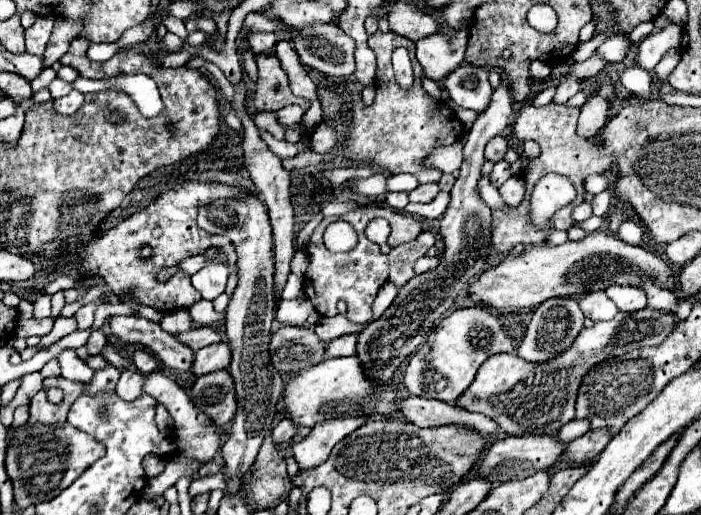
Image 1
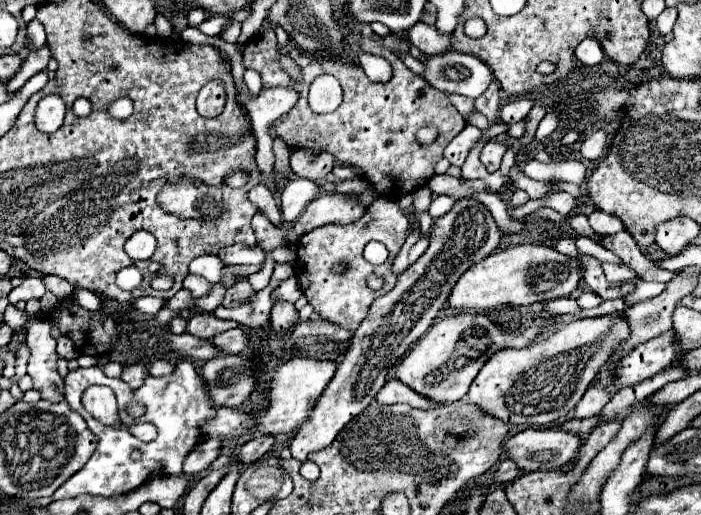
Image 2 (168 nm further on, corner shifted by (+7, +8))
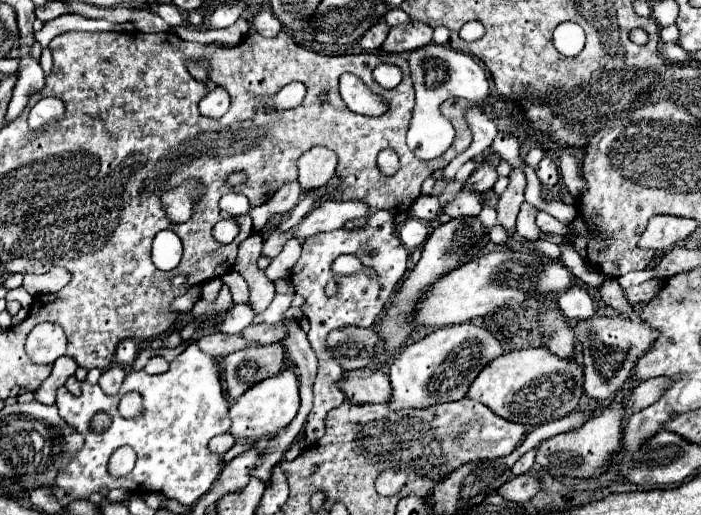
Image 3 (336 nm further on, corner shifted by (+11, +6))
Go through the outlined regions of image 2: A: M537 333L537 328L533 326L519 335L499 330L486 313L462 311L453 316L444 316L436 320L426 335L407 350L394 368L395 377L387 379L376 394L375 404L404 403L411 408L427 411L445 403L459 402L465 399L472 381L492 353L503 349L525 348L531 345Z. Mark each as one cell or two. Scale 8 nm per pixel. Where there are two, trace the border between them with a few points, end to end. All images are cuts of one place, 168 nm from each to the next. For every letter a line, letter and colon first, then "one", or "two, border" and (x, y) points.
A: two, border (395, 377), (413, 390), (441, 404)

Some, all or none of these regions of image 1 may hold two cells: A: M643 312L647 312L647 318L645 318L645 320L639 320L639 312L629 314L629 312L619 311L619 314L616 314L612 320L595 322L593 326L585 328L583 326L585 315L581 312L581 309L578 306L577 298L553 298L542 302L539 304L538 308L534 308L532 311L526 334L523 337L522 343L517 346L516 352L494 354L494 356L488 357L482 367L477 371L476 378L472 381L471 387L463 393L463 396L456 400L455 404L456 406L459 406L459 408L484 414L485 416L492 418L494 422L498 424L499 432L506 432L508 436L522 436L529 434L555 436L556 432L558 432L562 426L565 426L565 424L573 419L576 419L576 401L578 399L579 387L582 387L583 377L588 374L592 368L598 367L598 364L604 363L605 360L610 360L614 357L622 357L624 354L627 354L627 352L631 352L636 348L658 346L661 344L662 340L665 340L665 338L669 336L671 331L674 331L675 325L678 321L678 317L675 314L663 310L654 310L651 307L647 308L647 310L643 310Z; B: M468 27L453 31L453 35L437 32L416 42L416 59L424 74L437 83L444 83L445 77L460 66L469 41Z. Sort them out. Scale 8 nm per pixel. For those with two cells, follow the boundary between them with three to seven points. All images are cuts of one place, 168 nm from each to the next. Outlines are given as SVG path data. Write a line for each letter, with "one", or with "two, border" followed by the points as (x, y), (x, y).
A: two, border (583, 326), (567, 347), (555, 357), (545, 361), (528, 361), (515, 353)
B: one

